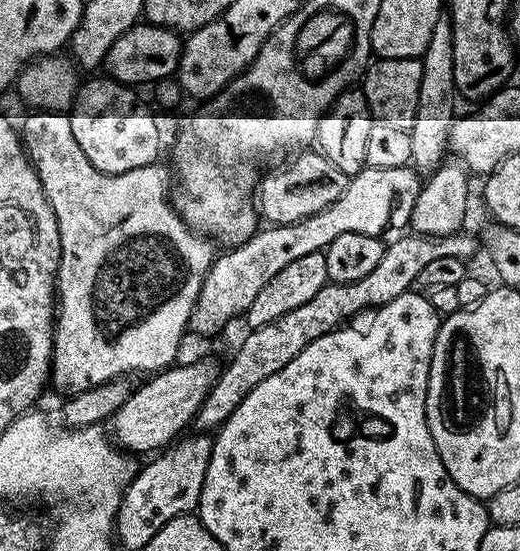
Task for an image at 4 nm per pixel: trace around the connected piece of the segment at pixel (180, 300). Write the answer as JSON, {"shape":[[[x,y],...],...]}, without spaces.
{"shape":[[[66,113],[27,114],[20,124],[22,148],[44,187],[60,231],[52,385],[62,395],[75,394],[130,375],[126,373],[153,375],[169,369],[175,364],[182,336],[188,333],[200,287],[216,256],[215,246],[188,228],[174,209],[172,173],[167,166],[155,163],[127,173],[105,173],[92,167],[88,155],[80,151]]]}

